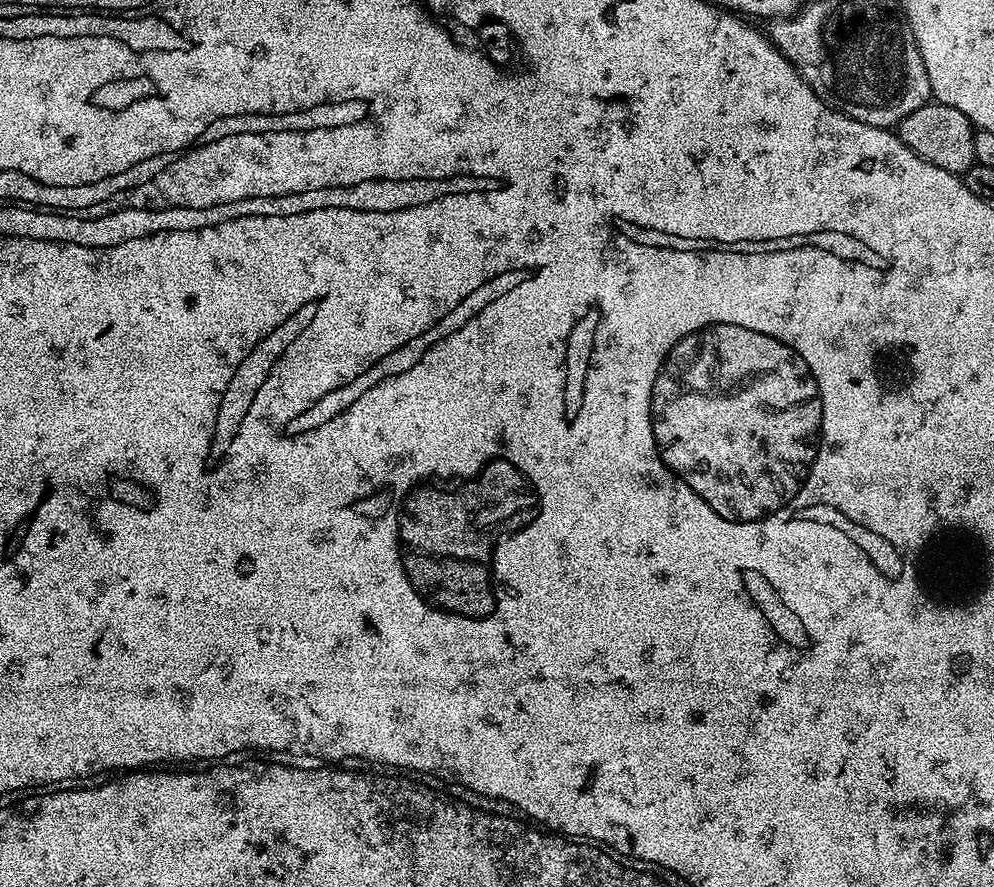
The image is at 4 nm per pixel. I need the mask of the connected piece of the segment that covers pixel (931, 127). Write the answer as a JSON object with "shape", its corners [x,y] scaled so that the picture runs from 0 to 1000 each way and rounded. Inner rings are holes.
{"shape":[[[941,115],[924,120],[924,124],[920,124],[920,129],[911,129],[911,133],[907,133],[903,142],[906,160],[920,174],[924,174],[924,178],[964,200],[969,200],[982,184],[980,174],[982,151],[983,145],[976,138],[976,133],[968,129],[968,124],[960,124],[960,120]]]}

